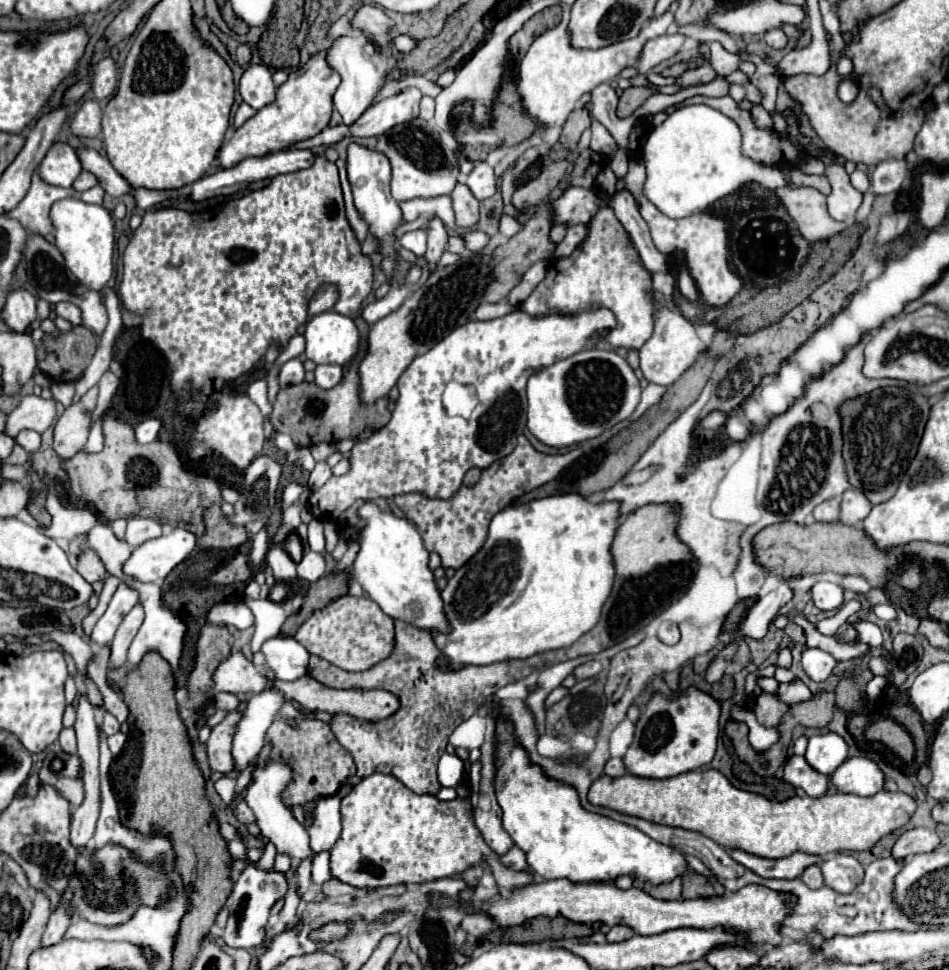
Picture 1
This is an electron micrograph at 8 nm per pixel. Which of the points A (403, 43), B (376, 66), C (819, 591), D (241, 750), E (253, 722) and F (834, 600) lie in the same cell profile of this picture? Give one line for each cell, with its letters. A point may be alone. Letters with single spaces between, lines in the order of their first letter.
A
B
C F
D E

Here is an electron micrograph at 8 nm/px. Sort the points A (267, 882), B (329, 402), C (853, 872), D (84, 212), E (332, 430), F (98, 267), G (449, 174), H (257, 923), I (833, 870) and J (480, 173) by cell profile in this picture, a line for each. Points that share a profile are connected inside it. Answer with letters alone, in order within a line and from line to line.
A H
B E
C I
D F
G
J

